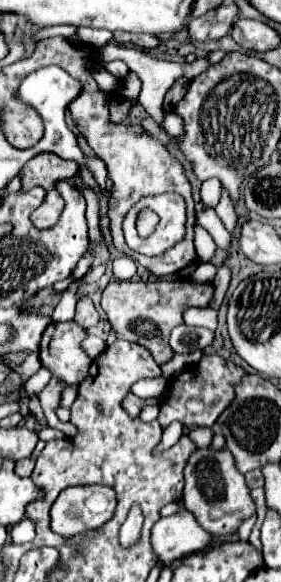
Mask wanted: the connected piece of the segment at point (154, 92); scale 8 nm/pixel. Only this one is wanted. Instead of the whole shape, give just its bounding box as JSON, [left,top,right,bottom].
[98,43,210,125]

